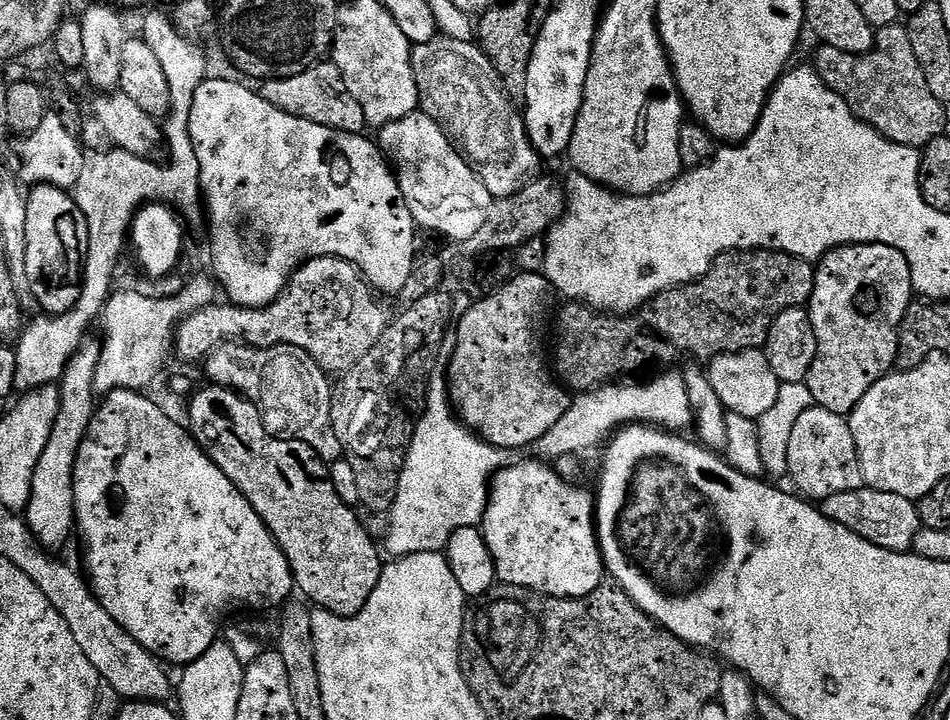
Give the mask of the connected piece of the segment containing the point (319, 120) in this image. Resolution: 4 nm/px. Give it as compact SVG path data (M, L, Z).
M331 62L317 64L315 68L306 70L294 78L263 81L262 95L266 102L278 106L278 110L286 110L286 114L306 118L306 122L314 122L318 126L326 126L339 132L360 134L365 131L366 121L362 106L358 106L358 98L350 94L342 74Z

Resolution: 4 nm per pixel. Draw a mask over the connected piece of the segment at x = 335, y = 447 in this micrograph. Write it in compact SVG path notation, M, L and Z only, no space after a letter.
M285 344L273 348L221 346L208 357L206 367L215 387L240 393L259 410L272 435L309 444L325 462L341 459L338 434L332 425L334 384L306 350Z

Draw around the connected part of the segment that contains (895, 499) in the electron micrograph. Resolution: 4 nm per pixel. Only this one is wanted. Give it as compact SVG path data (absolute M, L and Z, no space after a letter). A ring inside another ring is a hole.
M867 486L826 498L822 511L830 522L838 522L838 526L846 526L846 530L866 538L866 542L891 552L909 551L922 527L920 509L913 501L902 498L902 494L886 494Z

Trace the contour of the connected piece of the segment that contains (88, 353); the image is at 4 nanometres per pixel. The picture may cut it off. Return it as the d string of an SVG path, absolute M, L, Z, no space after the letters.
M85 342L74 356L68 368L64 371L63 380L59 381L60 389L60 414L55 422L55 428L51 431L50 442L46 444L46 450L42 452L42 458L38 458L38 466L34 468L34 482L30 490L30 502L26 509L26 523L32 531L37 543L45 550L60 548L77 527L76 503L74 502L74 466L78 458L78 450L88 433L90 422L98 411L98 396L94 386L94 374L98 370L98 358L100 357L100 344Z

